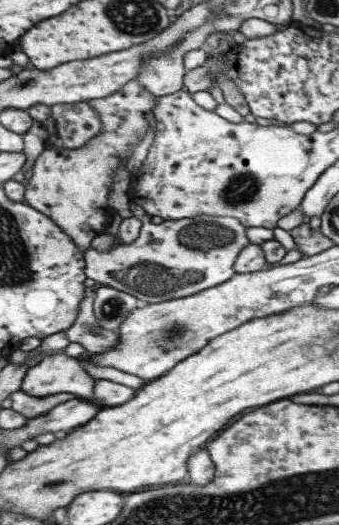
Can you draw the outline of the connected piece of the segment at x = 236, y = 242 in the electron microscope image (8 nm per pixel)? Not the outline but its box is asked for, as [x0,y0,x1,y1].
[83,203,250,303]

